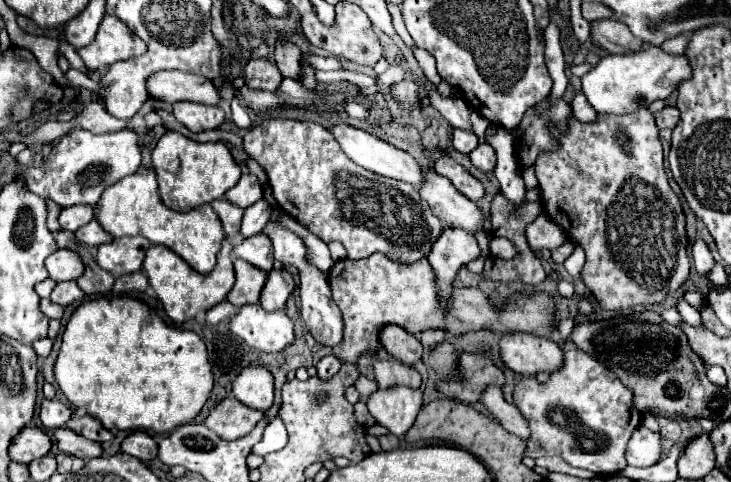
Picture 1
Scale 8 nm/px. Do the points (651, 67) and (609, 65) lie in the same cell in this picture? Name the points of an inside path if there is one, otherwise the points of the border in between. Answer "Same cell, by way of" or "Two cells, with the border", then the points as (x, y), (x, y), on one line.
Same cell, by way of (631, 72)

